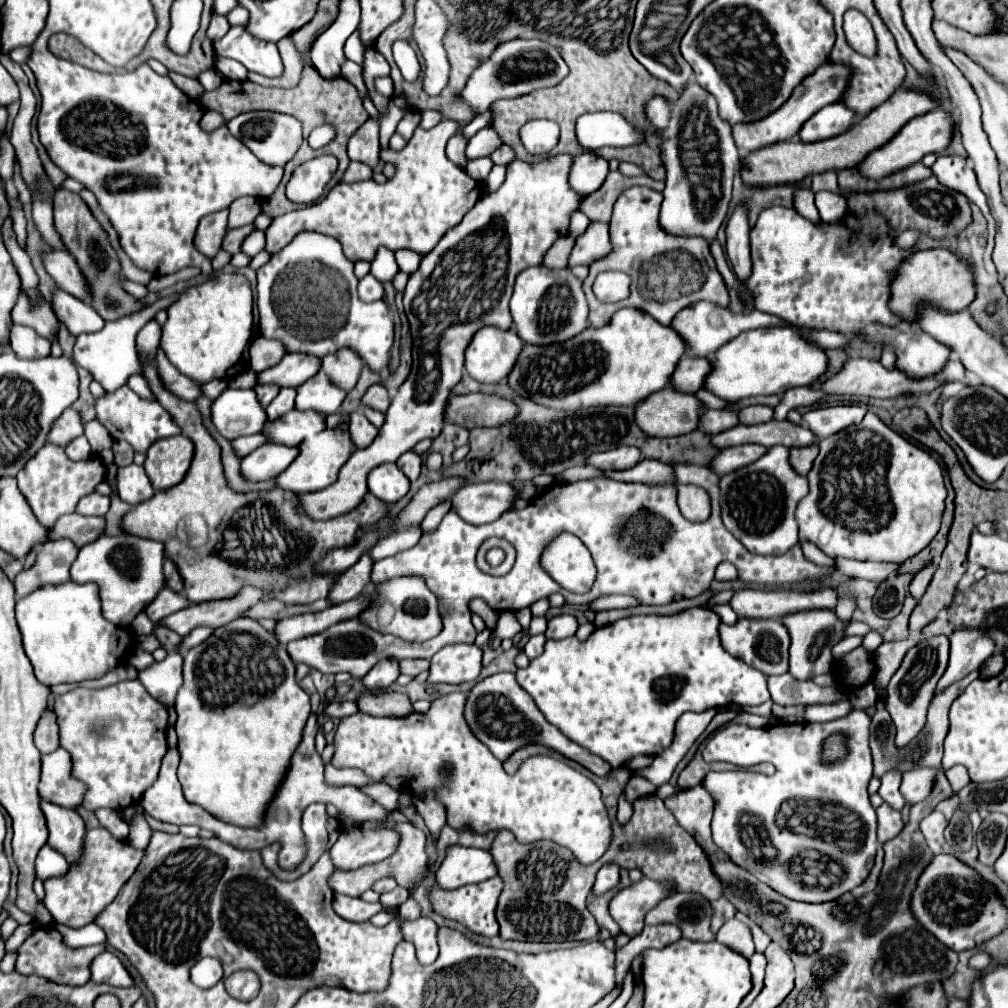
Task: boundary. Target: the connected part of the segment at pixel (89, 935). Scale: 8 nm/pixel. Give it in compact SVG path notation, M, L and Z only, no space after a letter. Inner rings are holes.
M55 923L53 927L62 934L64 943L69 948L81 948L89 944L103 944L105 932L97 924L85 924L81 928L69 928L69 926Z

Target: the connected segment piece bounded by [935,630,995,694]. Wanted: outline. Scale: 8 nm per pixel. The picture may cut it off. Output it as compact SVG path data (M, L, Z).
M957 630L949 636L951 640L951 656L945 676L937 682L935 694L943 692L947 686L963 680L969 672L977 670L985 658L995 652L995 644L989 636L979 630Z

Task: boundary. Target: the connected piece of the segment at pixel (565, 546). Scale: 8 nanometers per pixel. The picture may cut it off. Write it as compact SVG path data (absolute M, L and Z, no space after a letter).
M569 532L555 536L543 550L539 562L543 570L569 592L589 592L595 582L595 564L587 546Z

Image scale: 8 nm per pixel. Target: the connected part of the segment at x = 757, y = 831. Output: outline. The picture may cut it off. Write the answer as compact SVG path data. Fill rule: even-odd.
M873 682L855 688L849 702L851 712L847 716L823 724L799 722L765 728L727 724L703 750L703 758L707 762L725 760L737 766L771 762L777 766L773 776L709 772L701 784L715 800L711 822L713 842L729 854L737 866L745 868L779 894L799 902L837 900L867 878L875 860L877 816L867 794L867 784L873 776L869 746L871 716L867 710L877 702ZM833 732L845 732L849 736L849 756L835 766L823 766L819 762L821 742ZM787 734L799 734L799 750L797 740ZM807 852L827 858L823 860L823 872L827 872L831 864L843 866L841 880L833 880L825 890L819 890L815 884L821 880L817 880L815 874L801 874L799 870L793 872L789 862L793 858L801 860Z

